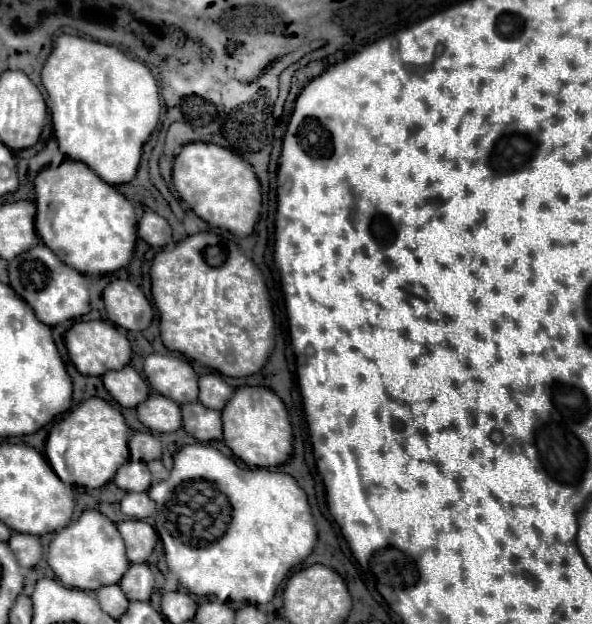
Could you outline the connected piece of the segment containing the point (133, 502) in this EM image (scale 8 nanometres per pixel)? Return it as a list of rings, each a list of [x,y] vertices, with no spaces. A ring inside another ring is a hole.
[[[126,493],[120,507],[122,513],[132,519],[148,519],[156,513],[156,503],[148,497],[148,493]]]

